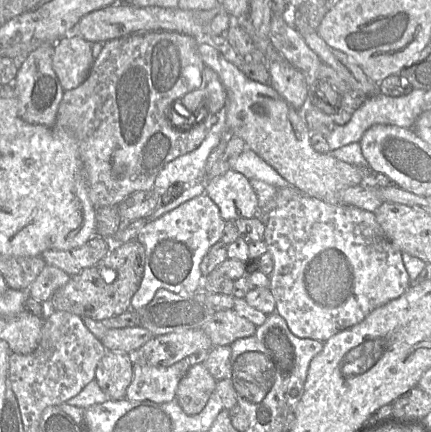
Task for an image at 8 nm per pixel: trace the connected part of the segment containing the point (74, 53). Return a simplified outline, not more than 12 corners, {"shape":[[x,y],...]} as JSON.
{"shape":[[75,32],[53,46],[64,91],[87,79],[91,43]]}

